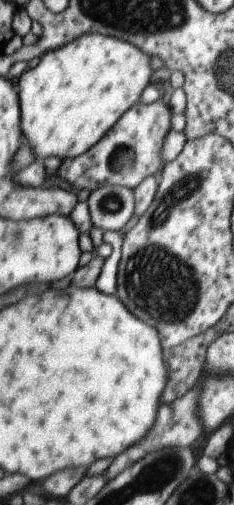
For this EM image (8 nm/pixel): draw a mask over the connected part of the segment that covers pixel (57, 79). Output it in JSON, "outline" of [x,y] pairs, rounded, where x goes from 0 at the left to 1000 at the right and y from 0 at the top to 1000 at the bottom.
{"outline":[[[427,65],[342,69],[299,87],[201,103],[137,137],[73,156],[90,206],[90,250],[158,317],[325,313],[385,299],[573,212],[607,182],[650,164],[641,109],[581,87]]]}

